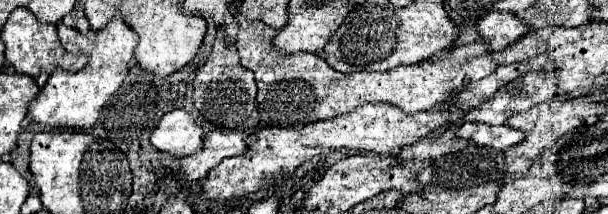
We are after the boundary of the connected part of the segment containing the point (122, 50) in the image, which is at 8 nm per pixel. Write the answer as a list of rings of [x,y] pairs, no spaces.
[[[114,18],[108,22],[104,30],[98,32],[90,30],[88,34],[80,34],[74,28],[66,28],[64,24],[58,24],[58,36],[66,52],[86,54],[88,64],[76,74],[68,74],[64,70],[52,74],[46,86],[36,96],[36,100],[28,104],[28,118],[32,124],[44,126],[46,130],[54,130],[54,128],[88,130],[98,120],[106,100],[122,86],[128,74],[128,62],[132,60],[134,48],[138,44],[138,36],[134,30],[130,30],[124,24],[122,18]]]

